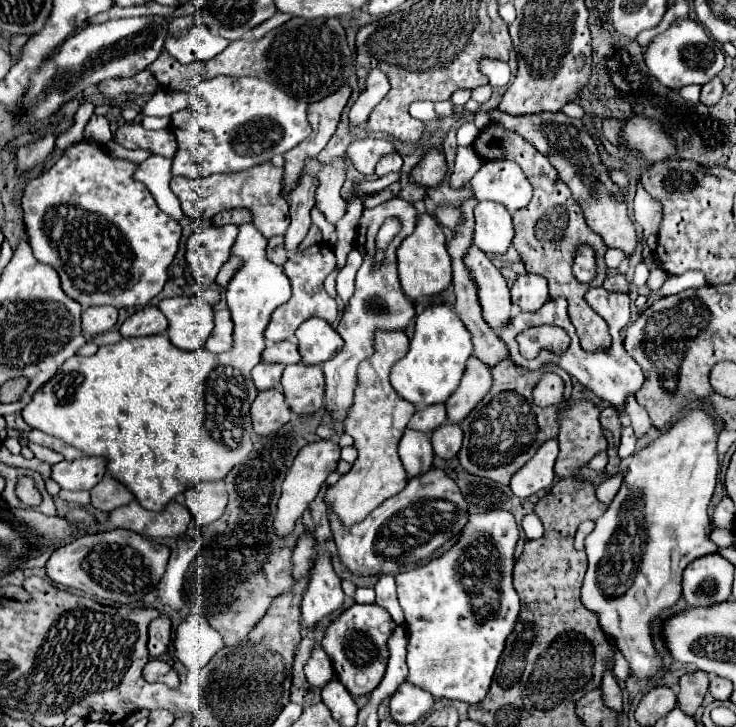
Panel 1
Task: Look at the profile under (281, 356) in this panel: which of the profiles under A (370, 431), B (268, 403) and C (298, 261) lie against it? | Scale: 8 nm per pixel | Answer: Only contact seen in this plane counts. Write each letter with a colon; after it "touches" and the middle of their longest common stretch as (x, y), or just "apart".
A: apart
B: apart
C: touches (282, 340)

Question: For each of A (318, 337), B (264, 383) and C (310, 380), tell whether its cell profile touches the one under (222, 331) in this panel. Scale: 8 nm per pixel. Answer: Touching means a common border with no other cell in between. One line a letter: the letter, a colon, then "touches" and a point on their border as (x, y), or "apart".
A: apart
B: apart
C: apart

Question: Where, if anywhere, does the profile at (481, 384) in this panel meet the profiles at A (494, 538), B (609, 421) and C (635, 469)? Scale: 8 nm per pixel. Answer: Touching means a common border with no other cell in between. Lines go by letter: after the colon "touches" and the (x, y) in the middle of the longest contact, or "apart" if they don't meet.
A: apart
B: apart
C: apart

